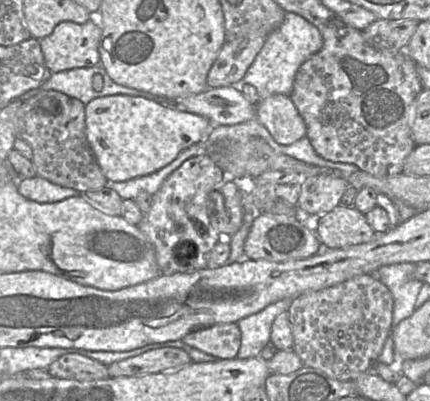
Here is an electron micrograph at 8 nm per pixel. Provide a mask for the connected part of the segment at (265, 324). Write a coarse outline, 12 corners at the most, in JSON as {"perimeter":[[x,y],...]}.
{"perimeter":[[282,299],[239,320],[237,359],[259,357],[274,319],[293,299]]}

